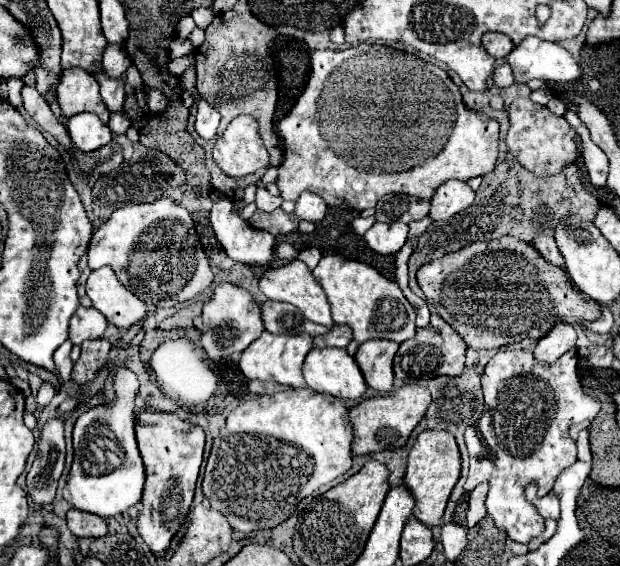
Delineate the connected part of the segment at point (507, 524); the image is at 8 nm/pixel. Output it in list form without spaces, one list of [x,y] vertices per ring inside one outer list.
[[[498,350],[498,354],[484,368],[482,392],[484,392],[484,402],[486,402],[488,410],[478,420],[476,428],[478,428],[478,434],[480,434],[484,446],[488,448],[488,454],[470,464],[470,472],[468,472],[464,490],[470,492],[476,484],[490,482],[490,492],[486,498],[488,514],[494,518],[496,526],[500,530],[506,530],[506,534],[514,542],[528,544],[532,538],[536,538],[544,532],[544,518],[538,514],[536,506],[526,500],[524,486],[528,482],[536,482],[538,498],[546,496],[552,490],[556,476],[564,468],[568,468],[570,464],[576,462],[576,442],[570,438],[568,428],[576,422],[592,420],[600,412],[600,402],[590,398],[582,390],[582,384],[578,380],[576,362],[578,362],[576,350],[562,354],[554,364],[548,364],[548,366],[536,362],[534,356],[526,350]]]

